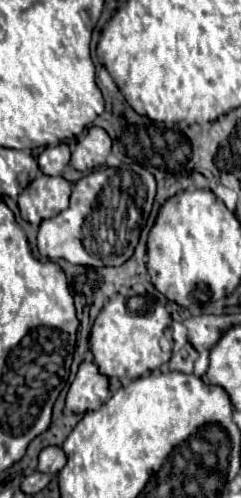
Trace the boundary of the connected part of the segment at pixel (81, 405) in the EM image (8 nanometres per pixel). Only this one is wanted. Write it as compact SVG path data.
M83 362L75 380L69 386L65 408L75 414L85 414L89 410L97 410L109 396L109 380L99 374L95 364Z

